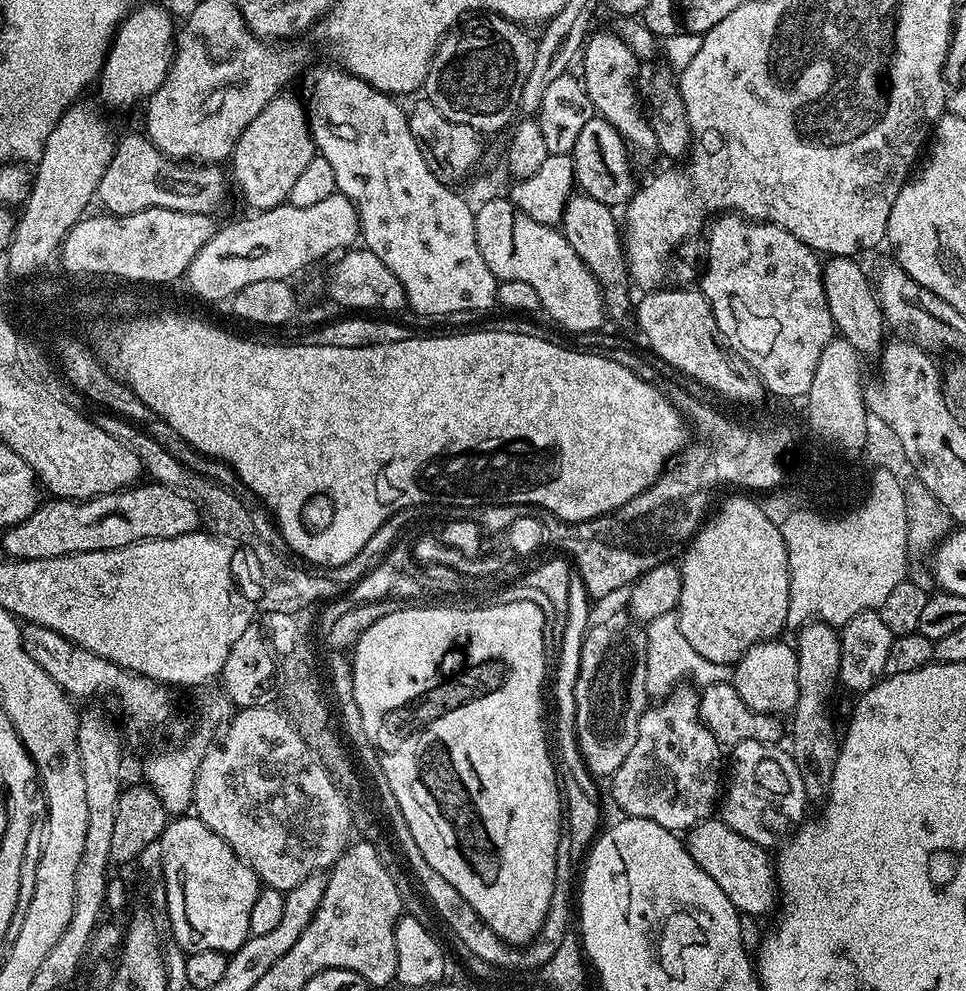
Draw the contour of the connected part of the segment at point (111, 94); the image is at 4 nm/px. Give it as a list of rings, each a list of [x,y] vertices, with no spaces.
[[[159,3],[133,7],[120,21],[112,46],[104,58],[98,77],[101,98],[112,108],[128,108],[135,100],[143,101],[153,96],[168,74],[173,51],[174,17],[168,9]]]

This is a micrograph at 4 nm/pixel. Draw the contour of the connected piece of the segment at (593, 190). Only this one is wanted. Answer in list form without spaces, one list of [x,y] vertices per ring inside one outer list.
[[[603,118],[586,122],[586,126],[578,133],[578,142],[574,142],[570,153],[579,191],[583,195],[598,198],[598,202],[609,206],[627,205],[638,187],[637,181],[632,181],[628,152],[630,153],[629,145],[610,122]]]

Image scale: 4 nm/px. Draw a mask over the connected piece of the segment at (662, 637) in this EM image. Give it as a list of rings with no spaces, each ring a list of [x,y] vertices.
[[[676,612],[662,614],[662,618],[647,621],[644,628],[646,634],[646,690],[649,697],[663,698],[673,688],[691,682],[696,686],[705,684],[727,684],[730,680],[730,668],[727,664],[710,662],[690,646],[690,642],[682,635],[680,618]]]

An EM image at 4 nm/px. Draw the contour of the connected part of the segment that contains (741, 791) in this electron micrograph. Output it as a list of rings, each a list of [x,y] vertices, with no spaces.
[[[753,740],[733,745],[730,750],[730,774],[728,776],[727,773],[720,802],[720,818],[724,824],[735,833],[767,848],[777,847],[807,817],[808,799],[801,772],[791,753],[782,749]]]

